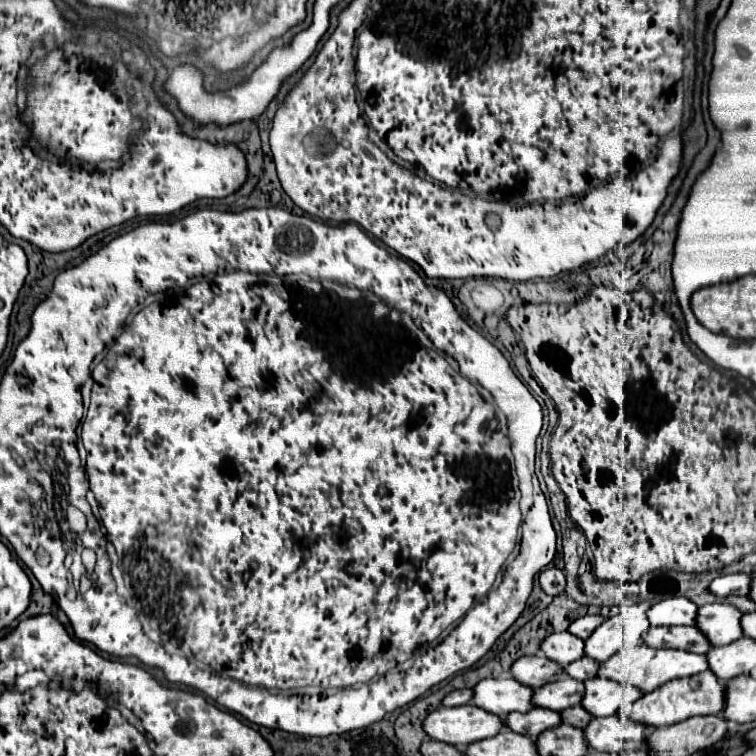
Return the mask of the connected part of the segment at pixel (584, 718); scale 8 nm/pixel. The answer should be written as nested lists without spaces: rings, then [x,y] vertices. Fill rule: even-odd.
[[[576,705],[576,707],[570,707],[570,709],[564,709],[562,713],[562,721],[564,723],[568,723],[568,725],[574,725],[574,727],[578,727],[578,729],[584,729],[588,723],[590,723],[590,713],[586,713],[586,709],[582,709],[580,705]]]

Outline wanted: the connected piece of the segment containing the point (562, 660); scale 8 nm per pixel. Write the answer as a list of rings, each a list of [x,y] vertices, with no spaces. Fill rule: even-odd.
[[[562,631],[562,633],[552,633],[550,637],[546,637],[540,645],[540,651],[560,663],[560,665],[568,665],[570,661],[576,661],[580,657],[584,657],[584,641],[574,637],[572,633],[568,631]]]

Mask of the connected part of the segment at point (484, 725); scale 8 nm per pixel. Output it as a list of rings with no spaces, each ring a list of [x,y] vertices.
[[[474,705],[438,707],[426,715],[422,729],[434,741],[466,747],[470,741],[494,737],[494,733],[502,729],[502,719]]]

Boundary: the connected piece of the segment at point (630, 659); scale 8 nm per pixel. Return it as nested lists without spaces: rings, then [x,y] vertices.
[[[636,647],[632,651],[618,651],[614,657],[600,663],[598,677],[612,679],[612,681],[616,681],[620,685],[632,685],[632,687],[640,689],[642,693],[650,693],[650,691],[654,691],[656,687],[664,685],[666,681],[670,681],[674,677],[690,677],[690,675],[696,675],[696,673],[706,671],[706,669],[708,669],[706,657],[698,655],[698,653],[678,651],[678,649]]]

